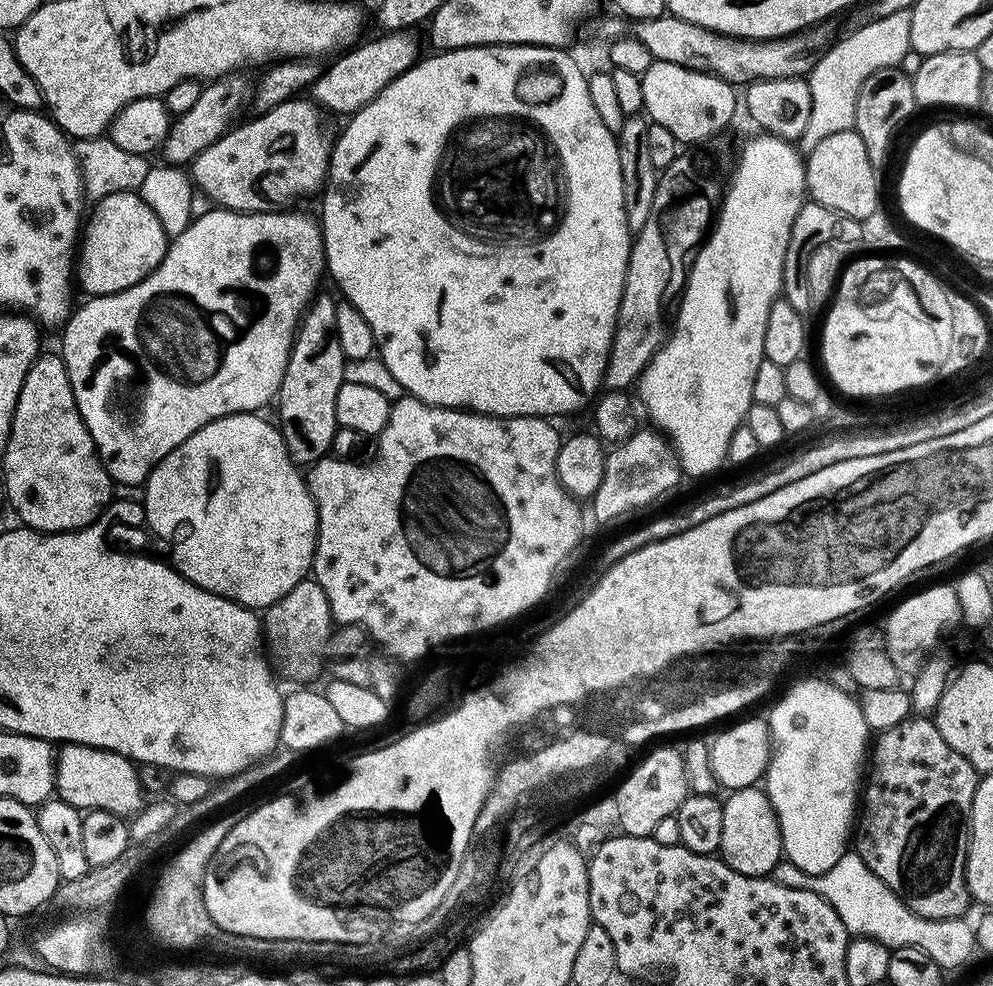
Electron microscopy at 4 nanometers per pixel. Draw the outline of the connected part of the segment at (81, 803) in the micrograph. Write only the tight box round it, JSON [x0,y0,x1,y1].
[55,744,146,818]

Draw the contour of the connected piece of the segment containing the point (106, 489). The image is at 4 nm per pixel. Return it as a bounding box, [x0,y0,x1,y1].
[2,354,114,532]

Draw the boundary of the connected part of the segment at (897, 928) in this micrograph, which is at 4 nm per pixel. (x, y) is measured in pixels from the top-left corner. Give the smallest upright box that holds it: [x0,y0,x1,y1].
[774,850,977,970]

